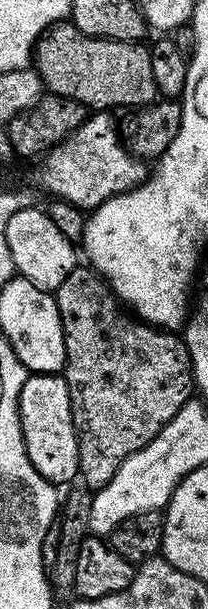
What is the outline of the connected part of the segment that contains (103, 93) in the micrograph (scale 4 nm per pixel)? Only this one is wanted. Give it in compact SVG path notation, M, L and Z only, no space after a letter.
M64 20L50 27L45 36L40 37L33 54L34 61L39 61L37 69L50 93L58 94L60 98L71 104L80 102L83 106L92 106L90 109L95 112L110 111L112 109L110 106L129 108L131 98L133 100L141 98L141 108L143 108L143 100L149 100L151 103L156 101L157 91L150 56L150 49L146 45L143 47L139 42L118 42L112 38L87 40L87 35L81 36L81 31L70 20Z

